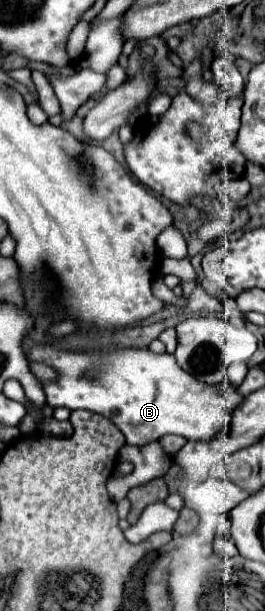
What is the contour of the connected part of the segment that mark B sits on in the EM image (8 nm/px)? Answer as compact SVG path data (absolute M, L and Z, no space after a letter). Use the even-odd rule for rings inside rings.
M43 344L35 346L27 360L47 362L59 372L59 380L43 384L51 408L63 406L69 410L83 408L97 412L109 418L123 432L127 444L133 446L149 444L167 434L211 442L215 434L225 434L229 430L233 410L245 400L227 378L219 382L219 386L207 386L181 370L171 354L153 354L151 350L129 348L95 356L89 352L61 352ZM89 370L97 372L95 378L85 376Z

